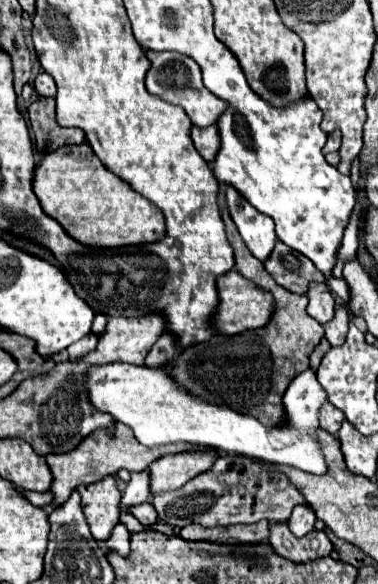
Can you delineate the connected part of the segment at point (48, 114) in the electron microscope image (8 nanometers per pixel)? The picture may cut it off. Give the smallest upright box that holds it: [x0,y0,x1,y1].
[28,99,84,153]

